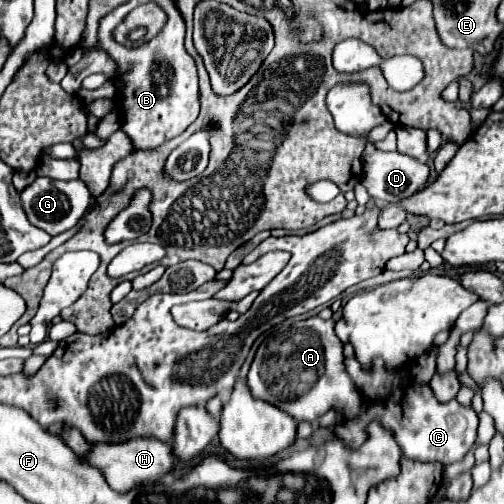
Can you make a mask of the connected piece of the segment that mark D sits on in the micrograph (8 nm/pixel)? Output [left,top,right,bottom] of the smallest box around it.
[361,143,429,203]

